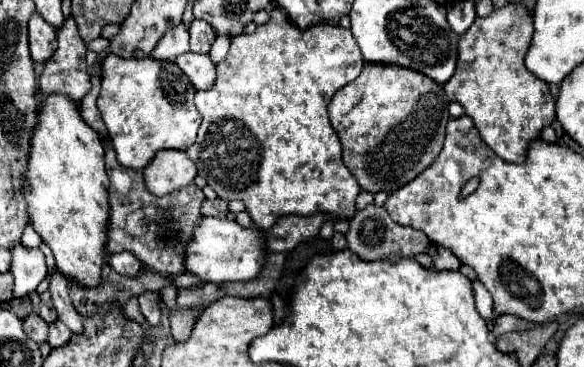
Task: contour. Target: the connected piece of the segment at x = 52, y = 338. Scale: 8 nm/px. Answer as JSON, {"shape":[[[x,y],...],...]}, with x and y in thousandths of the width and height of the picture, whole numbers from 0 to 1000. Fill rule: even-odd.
{"shape":[[[94,872],[94,877],[84,883],[80,937],[84,937],[87,948],[98,948],[98,943],[104,943],[104,937],[115,937],[118,921],[122,921],[122,899],[118,899],[111,883],[104,883],[101,872]]]}

